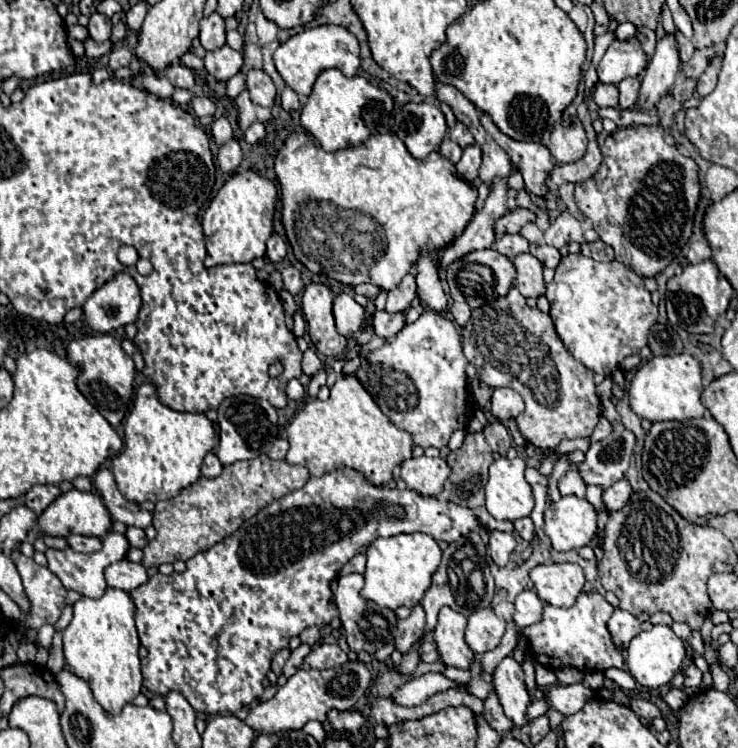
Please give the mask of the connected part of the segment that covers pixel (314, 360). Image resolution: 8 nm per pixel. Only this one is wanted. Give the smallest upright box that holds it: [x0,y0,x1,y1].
[301,349,323,377]

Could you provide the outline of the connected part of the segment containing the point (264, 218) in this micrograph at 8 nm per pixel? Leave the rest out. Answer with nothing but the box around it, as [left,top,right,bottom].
[201,171,275,267]

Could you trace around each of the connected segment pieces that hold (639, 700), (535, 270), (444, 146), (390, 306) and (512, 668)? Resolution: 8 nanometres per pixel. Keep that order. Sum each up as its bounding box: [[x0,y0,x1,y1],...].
[[629,697,661,719],[513,253,545,297],[439,139,463,163],[385,273,415,313],[493,657,531,725]]

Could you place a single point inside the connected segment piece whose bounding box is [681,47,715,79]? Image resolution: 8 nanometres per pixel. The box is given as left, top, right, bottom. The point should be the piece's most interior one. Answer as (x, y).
(697, 64)

